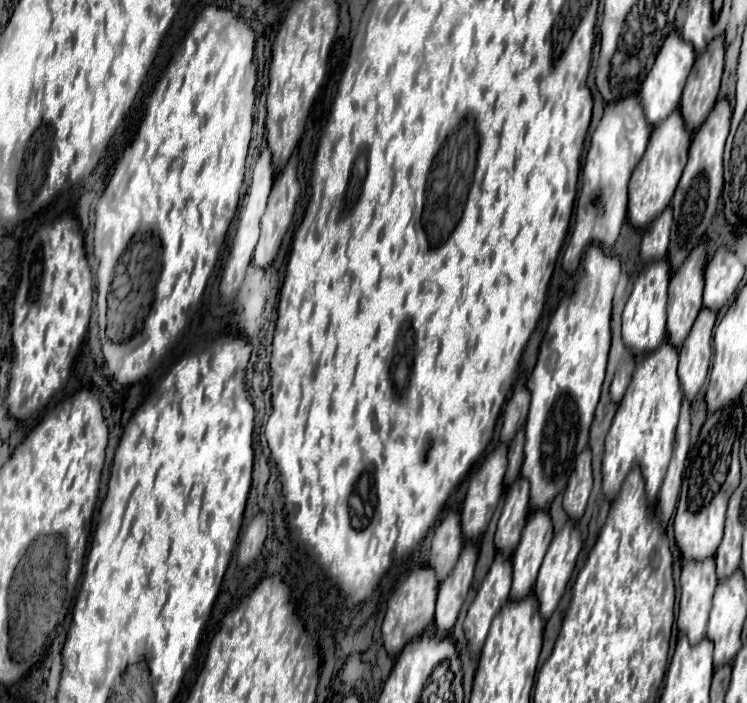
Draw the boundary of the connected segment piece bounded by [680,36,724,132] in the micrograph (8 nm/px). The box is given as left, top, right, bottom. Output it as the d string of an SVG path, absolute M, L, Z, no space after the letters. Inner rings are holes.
M716 36L708 46L706 52L696 56L694 68L690 70L690 80L686 80L686 88L682 92L680 112L686 120L686 126L694 132L712 110L718 90L720 78L724 68L724 38Z

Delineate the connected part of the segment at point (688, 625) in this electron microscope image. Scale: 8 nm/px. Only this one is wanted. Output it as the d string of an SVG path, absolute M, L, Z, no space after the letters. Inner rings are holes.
M714 558L684 562L680 574L682 596L678 608L678 628L692 644L700 642L706 634L708 610L716 582L718 578L714 572Z

